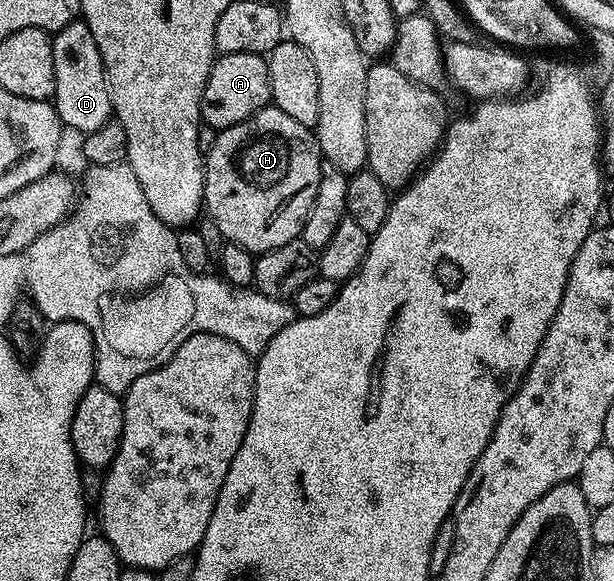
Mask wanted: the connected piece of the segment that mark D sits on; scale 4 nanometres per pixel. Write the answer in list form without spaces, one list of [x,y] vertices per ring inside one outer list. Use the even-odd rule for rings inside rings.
[[[82,20],[70,22],[65,28],[54,31],[51,47],[55,77],[53,105],[59,121],[68,131],[76,130],[79,136],[97,132],[97,128],[112,121],[113,111],[103,57],[97,48],[97,40],[93,40],[93,32],[89,32],[87,23]]]

